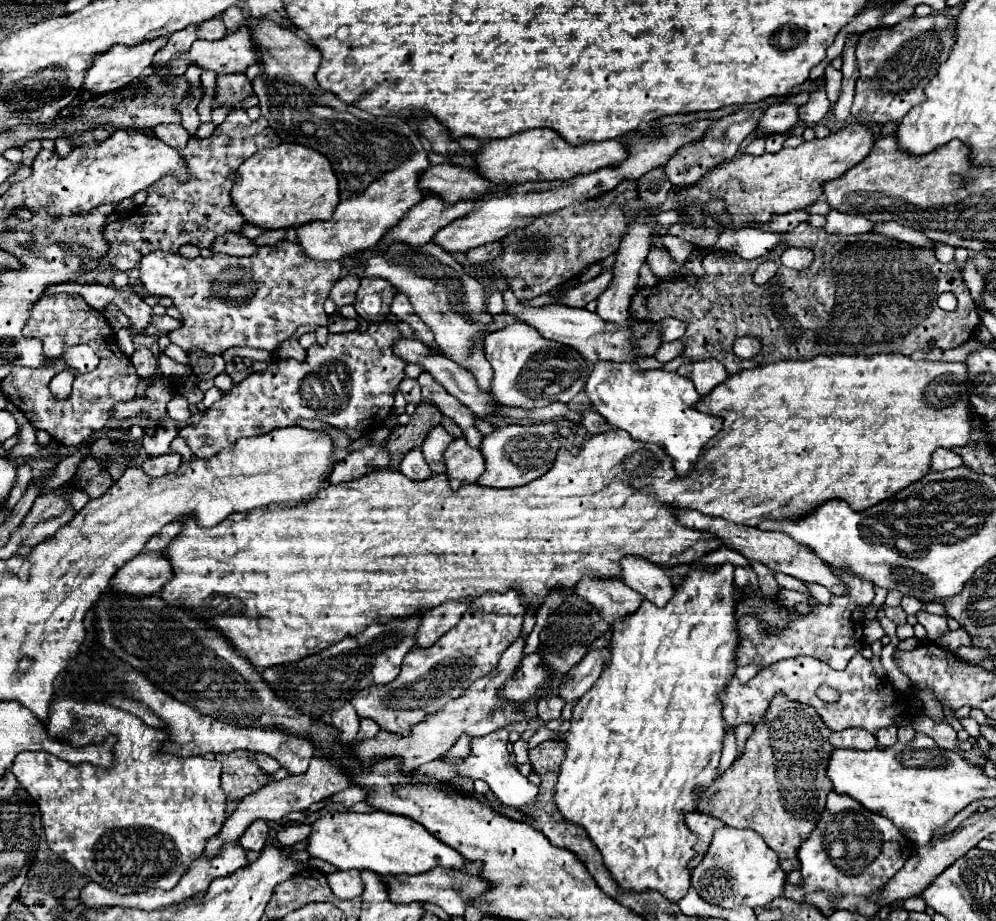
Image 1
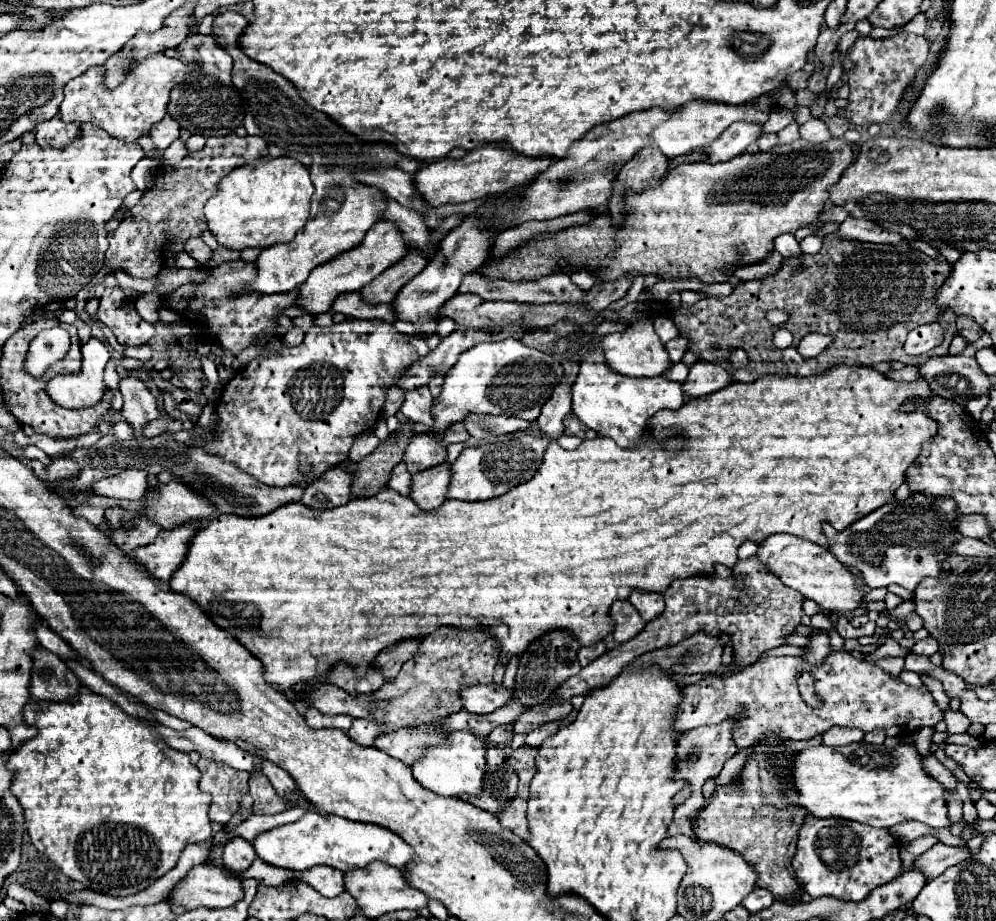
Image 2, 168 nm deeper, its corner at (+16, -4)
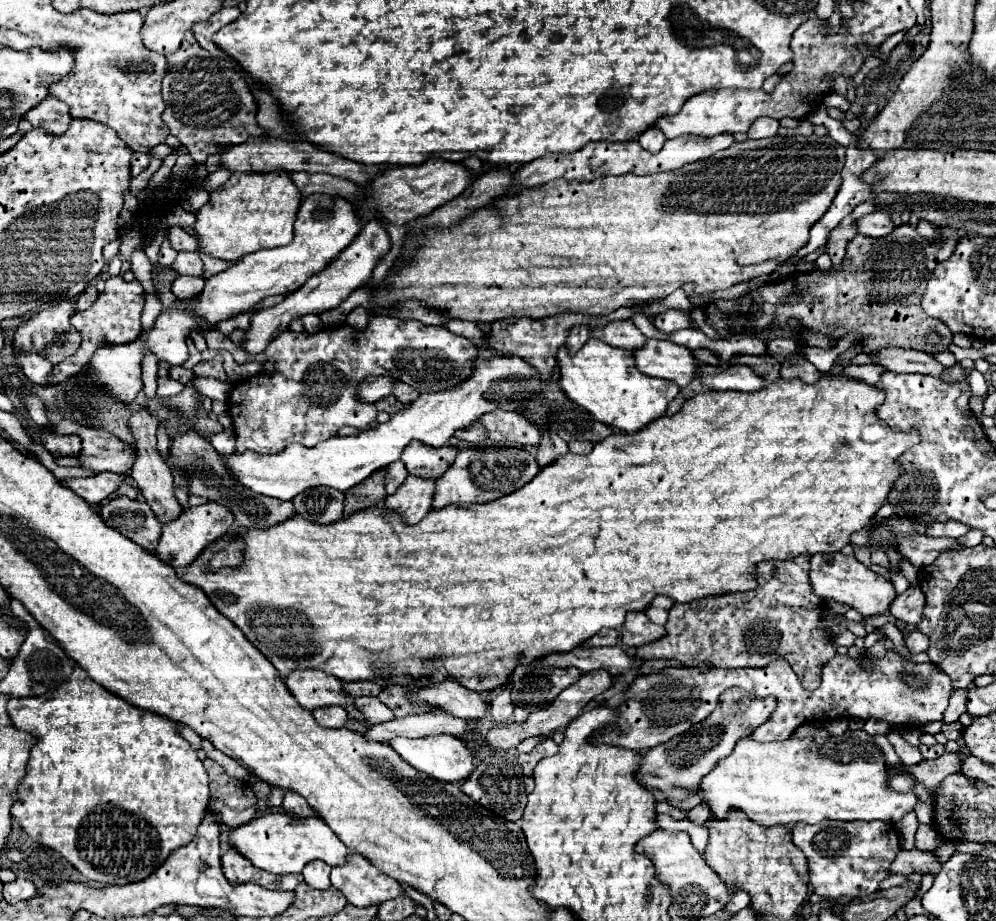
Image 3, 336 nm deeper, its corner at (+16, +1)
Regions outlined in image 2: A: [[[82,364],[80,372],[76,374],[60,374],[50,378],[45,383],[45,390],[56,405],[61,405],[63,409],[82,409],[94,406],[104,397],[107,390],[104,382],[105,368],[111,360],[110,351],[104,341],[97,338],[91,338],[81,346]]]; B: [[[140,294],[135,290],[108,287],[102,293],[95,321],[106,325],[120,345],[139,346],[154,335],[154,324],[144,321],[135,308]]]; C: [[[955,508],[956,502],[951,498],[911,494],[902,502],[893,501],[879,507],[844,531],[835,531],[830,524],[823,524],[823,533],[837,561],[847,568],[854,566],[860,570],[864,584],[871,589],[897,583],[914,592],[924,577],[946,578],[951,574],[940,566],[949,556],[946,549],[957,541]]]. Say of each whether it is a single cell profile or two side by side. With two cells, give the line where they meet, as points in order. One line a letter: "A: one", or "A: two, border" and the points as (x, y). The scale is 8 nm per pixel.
A: one
B: one
C: one

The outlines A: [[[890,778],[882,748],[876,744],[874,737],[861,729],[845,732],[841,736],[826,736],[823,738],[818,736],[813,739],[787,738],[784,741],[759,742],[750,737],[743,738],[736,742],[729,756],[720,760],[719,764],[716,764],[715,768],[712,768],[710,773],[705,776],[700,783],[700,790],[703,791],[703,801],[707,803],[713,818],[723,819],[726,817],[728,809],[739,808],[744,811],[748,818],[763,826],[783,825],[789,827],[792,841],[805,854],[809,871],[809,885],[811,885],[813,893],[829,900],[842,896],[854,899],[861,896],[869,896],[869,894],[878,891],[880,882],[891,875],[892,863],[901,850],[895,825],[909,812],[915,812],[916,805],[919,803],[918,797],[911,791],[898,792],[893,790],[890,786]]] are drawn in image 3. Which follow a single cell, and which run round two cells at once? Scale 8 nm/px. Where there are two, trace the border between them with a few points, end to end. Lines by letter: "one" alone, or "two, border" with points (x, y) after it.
A: two, border (894, 825), (874, 819), (824, 818), (816, 823), (796, 822), (790, 828)

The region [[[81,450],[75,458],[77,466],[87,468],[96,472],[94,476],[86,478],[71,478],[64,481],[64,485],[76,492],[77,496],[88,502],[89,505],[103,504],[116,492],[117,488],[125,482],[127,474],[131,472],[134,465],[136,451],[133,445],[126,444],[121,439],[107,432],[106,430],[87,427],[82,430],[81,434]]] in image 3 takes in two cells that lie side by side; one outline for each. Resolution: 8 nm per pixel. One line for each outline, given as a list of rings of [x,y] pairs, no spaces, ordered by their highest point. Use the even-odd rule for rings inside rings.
[[[87,427],[82,430],[81,434],[81,450],[75,458],[77,466],[92,470],[92,472],[115,472],[117,474],[130,473],[134,465],[136,451],[133,445],[126,444],[121,439],[107,432],[106,430]]]
[[[97,472],[86,478],[71,478],[64,481],[64,485],[76,492],[77,496],[89,505],[103,504],[125,482],[127,473]]]

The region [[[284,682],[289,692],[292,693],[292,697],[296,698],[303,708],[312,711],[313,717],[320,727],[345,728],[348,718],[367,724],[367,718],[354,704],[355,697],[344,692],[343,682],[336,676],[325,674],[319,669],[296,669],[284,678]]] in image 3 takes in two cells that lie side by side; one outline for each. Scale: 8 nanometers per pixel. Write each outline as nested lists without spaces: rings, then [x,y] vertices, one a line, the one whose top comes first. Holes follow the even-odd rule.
[[[296,669],[284,678],[284,682],[292,697],[306,710],[340,706],[345,708],[349,718],[367,724],[367,718],[354,704],[355,697],[344,692],[343,682],[336,676],[319,669]]]
[[[340,706],[317,708],[312,711],[312,714],[320,727],[335,729],[345,728],[346,720],[349,718],[345,708],[341,708]]]

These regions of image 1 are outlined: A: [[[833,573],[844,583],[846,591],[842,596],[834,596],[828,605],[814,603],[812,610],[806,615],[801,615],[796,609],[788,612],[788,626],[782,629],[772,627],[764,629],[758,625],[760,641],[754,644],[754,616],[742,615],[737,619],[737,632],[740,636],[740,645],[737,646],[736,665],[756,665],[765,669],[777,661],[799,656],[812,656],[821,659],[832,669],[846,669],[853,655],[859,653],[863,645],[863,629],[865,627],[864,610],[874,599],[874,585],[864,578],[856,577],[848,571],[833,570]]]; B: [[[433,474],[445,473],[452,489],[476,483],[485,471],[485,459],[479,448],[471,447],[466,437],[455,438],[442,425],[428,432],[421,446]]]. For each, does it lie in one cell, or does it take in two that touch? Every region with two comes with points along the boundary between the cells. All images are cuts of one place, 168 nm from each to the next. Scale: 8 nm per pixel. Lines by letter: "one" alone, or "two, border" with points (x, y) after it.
A: one
B: two, border (454, 437), (443, 453), (445, 472)

